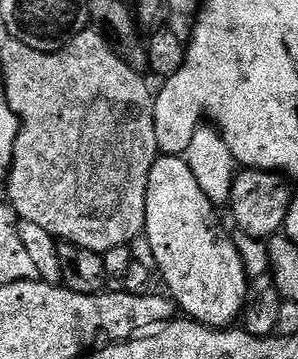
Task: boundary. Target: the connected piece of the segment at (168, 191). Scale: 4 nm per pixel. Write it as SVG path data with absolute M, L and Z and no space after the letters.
M180 155L157 156L146 191L143 236L152 248L151 260L168 284L167 292L189 318L214 329L231 326L250 296L250 278L235 240L220 226L217 206L203 193L198 179Z

